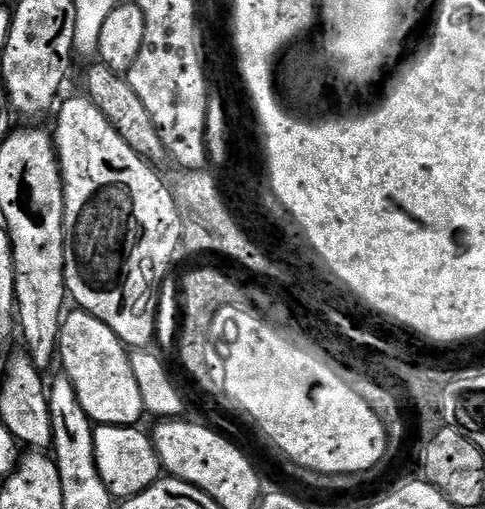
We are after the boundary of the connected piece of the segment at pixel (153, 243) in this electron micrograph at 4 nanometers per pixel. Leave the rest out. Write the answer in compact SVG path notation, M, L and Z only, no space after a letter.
M70 98L66 103L63 101L57 107L58 123L52 126L54 145L58 148L58 163L62 165L62 183L66 186L66 251L64 252L64 276L66 277L66 293L72 299L73 305L79 310L87 310L96 320L104 320L112 332L123 342L127 348L146 348L154 338L154 325L158 322L158 289L174 262L174 253L182 242L182 226L184 227L184 215L176 201L176 194L162 183L162 178L153 170L151 163L141 158L132 147L116 132L114 125L104 116L98 105L89 98Z

